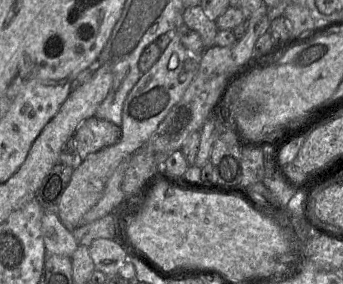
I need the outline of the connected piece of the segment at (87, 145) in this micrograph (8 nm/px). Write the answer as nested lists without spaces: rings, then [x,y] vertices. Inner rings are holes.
[[[92,116],[84,120],[76,129],[74,139],[77,154],[81,160],[85,159],[90,153],[95,153],[107,146],[117,143],[121,138],[121,127],[114,123]]]

